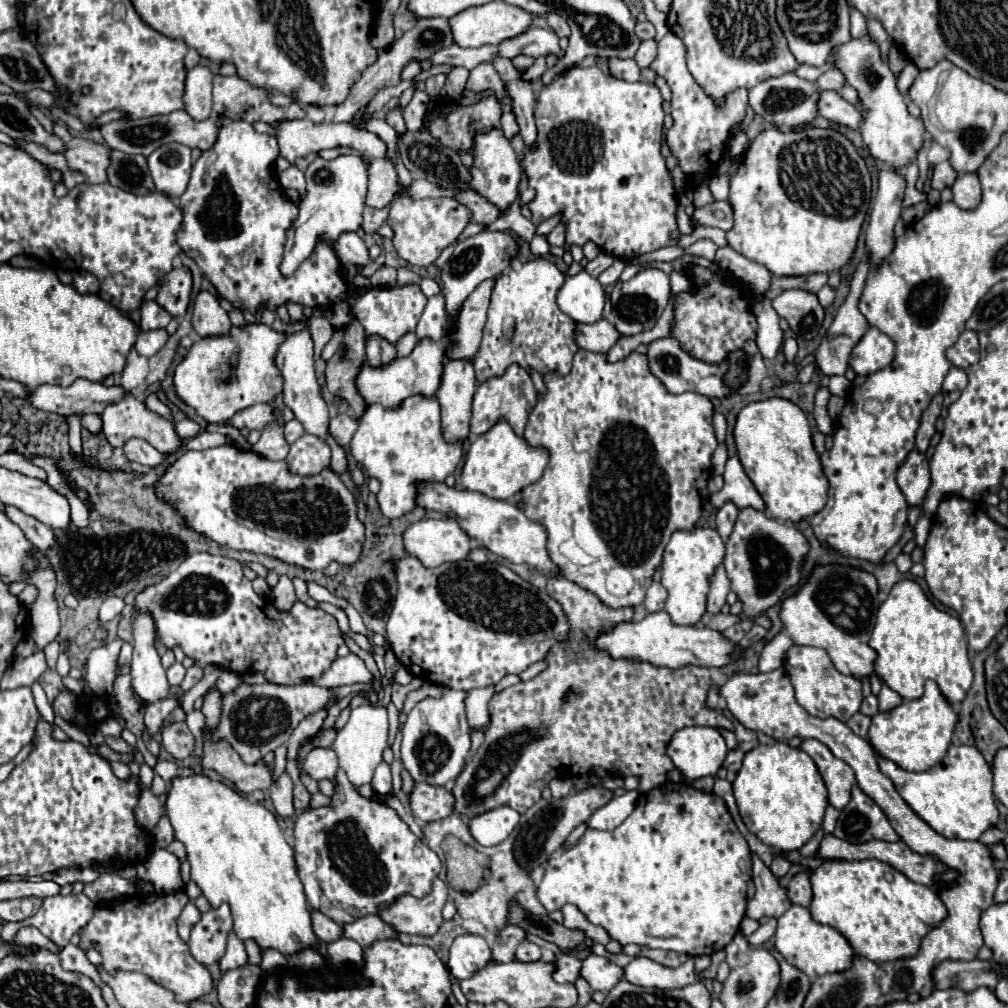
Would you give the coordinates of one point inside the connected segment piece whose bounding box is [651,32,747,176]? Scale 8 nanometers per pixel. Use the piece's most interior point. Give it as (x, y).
(698, 137)

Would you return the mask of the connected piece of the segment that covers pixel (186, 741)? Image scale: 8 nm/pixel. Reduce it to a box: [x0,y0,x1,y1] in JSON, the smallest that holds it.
[161,722,193,758]

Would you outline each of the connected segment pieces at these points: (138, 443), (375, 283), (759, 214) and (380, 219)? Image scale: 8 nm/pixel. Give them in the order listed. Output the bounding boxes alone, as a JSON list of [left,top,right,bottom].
[[123,438,163,468],[370,268,397,287],[727,126,871,276],[363,205,391,234]]

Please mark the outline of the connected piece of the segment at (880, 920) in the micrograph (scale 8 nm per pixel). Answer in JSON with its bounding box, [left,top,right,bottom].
[809,860,947,962]

